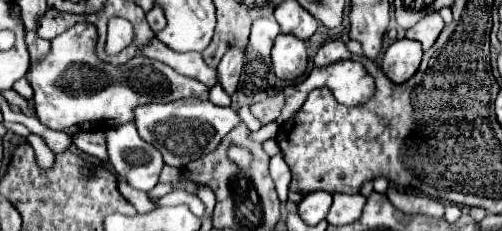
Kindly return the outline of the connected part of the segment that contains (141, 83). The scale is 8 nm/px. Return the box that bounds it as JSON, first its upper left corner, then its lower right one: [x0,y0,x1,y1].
[27,24,209,134]

